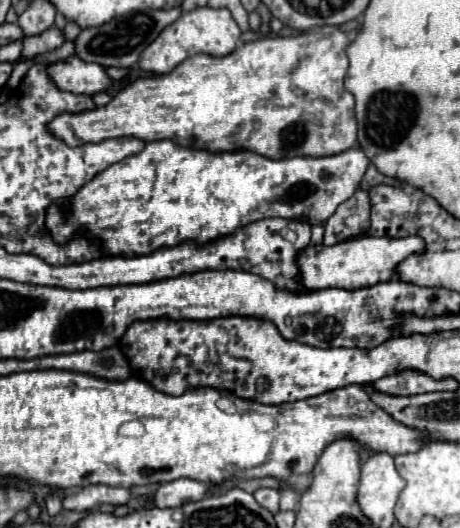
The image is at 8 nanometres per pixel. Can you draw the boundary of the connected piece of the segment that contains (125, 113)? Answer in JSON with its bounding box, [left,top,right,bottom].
[47,25,357,159]

